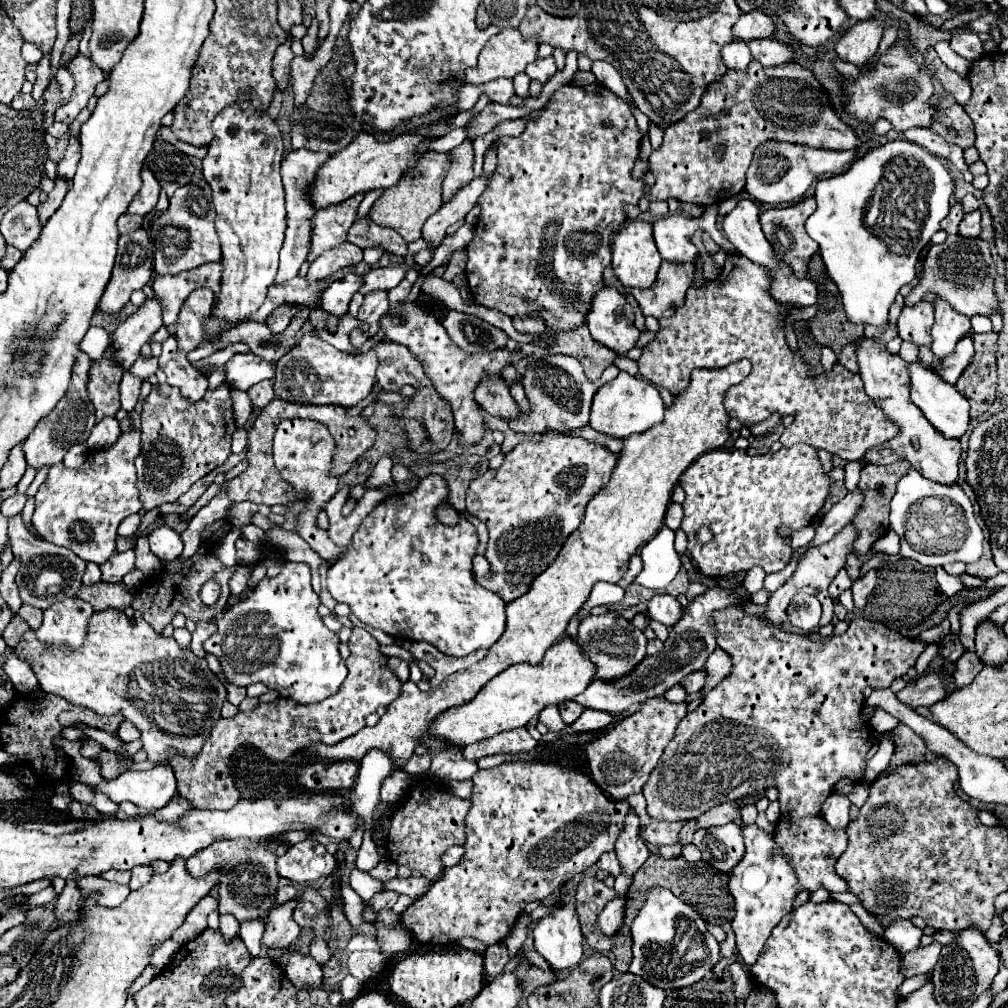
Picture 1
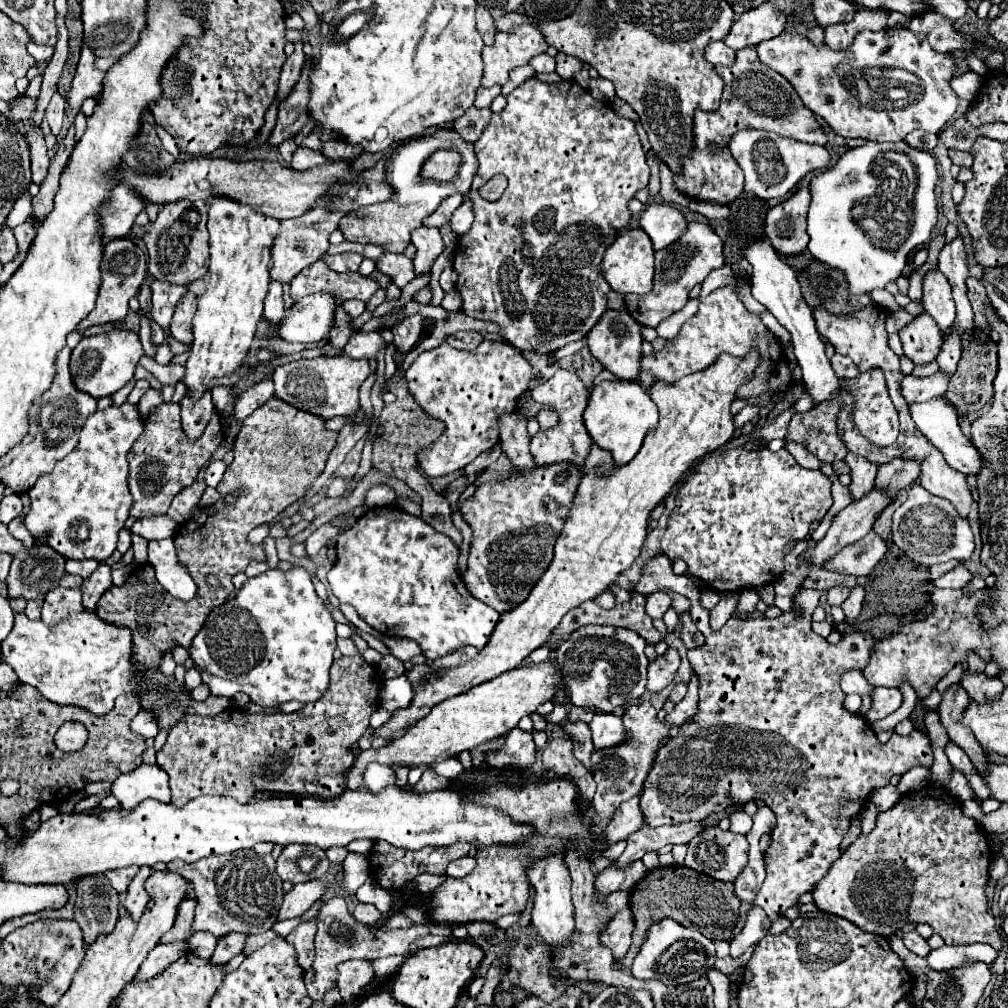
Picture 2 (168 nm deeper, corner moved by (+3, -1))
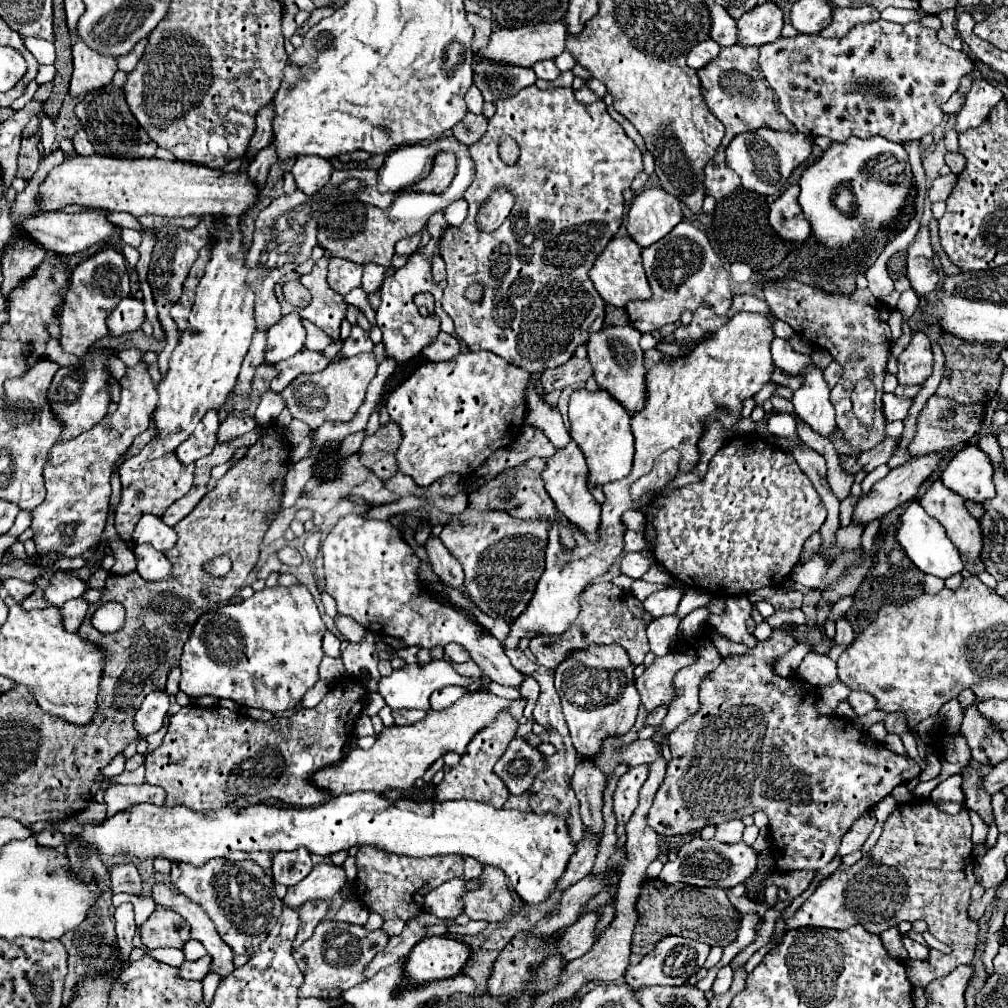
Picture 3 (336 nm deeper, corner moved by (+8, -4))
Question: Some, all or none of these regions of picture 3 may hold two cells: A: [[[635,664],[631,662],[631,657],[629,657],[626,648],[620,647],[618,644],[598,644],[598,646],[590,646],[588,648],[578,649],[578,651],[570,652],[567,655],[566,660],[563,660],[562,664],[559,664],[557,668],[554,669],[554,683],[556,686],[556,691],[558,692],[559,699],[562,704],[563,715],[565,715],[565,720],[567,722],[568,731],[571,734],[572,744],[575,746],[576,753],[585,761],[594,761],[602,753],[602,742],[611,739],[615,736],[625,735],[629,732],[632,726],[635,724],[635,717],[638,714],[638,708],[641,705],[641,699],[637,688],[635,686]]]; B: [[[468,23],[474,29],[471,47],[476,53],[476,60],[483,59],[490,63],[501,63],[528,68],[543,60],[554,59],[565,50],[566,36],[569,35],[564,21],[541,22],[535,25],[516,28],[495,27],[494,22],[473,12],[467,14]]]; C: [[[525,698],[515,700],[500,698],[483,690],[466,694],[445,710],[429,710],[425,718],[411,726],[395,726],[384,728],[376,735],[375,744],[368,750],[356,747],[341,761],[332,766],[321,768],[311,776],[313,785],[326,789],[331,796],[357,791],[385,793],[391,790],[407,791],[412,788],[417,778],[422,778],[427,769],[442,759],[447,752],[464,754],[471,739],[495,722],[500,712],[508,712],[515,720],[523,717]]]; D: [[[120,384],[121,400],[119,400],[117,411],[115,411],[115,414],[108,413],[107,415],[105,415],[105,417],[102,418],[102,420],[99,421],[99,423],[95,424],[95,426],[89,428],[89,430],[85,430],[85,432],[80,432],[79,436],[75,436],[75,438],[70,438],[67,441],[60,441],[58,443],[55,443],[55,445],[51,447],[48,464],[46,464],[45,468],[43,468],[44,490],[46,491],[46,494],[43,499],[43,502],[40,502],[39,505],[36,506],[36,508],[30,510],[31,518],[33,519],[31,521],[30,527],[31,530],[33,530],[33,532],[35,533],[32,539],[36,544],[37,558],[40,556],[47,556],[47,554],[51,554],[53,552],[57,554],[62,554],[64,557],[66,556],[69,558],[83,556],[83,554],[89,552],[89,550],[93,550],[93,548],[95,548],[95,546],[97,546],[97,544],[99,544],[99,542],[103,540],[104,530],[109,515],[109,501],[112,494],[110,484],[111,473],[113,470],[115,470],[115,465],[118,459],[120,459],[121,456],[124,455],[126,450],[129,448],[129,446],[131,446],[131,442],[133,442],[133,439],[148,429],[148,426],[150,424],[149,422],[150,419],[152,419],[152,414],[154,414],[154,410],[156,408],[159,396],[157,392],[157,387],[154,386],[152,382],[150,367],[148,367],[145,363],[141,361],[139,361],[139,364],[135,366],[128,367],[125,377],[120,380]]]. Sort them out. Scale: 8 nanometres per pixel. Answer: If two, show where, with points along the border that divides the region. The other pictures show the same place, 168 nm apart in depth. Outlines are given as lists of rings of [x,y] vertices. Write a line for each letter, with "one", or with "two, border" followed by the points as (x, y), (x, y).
A: one
B: two, border (495, 27), (488, 41), (476, 53)
C: one
D: one

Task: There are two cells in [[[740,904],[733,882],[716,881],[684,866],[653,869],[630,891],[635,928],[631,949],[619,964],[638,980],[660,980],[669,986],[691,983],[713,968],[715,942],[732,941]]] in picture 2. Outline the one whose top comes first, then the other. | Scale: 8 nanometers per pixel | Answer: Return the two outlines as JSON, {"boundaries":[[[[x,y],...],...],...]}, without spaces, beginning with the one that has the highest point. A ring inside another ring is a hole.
{"boundaries":[[[[658,867],[649,871],[630,891],[629,908],[635,919],[631,949],[619,960],[625,971],[640,952],[651,925],[664,918],[673,919],[686,927],[696,928],[712,942],[732,941],[732,930],[740,919],[740,899],[735,893],[733,882],[723,883],[712,877],[697,873],[689,867]]],[[[664,918],[651,925],[628,973],[638,980],[660,980],[669,986],[685,985],[711,971],[716,958],[715,942],[707,939],[696,928],[686,927],[673,919]]]]}

